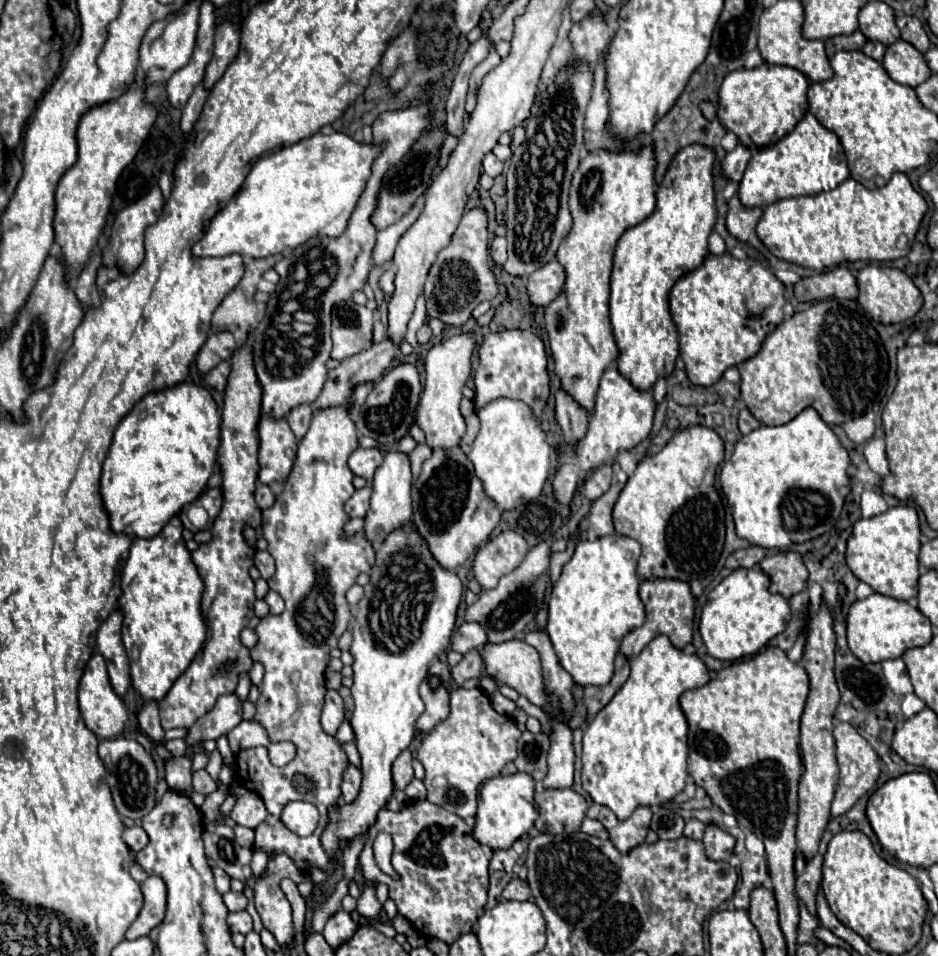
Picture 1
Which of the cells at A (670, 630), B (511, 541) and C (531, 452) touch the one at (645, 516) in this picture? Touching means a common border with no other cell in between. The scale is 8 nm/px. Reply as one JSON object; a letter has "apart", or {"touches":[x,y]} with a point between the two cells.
{"A":{"touches":[666,578]},"B":"apart","C":"apart"}

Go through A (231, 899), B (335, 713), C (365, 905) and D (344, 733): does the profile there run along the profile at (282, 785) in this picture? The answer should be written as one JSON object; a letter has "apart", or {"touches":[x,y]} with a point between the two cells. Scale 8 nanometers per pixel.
{"A":"apart","B":{"touches":[320,716]},"C":"apart","D":{"touches":[337,740]}}

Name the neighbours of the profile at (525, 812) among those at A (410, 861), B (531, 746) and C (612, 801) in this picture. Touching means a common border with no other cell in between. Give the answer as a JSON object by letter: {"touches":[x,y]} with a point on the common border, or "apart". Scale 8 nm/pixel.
{"A":{"touches":[477,840]},"B":{"touches":[529,775]},"C":"apart"}

